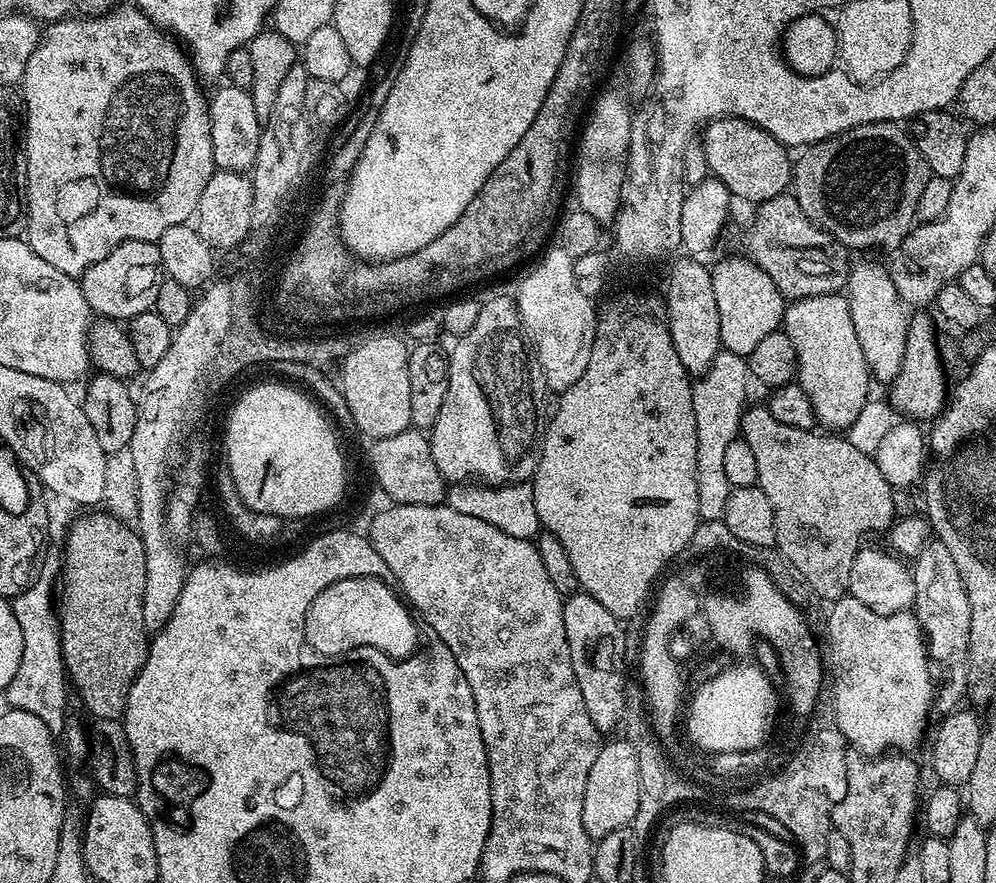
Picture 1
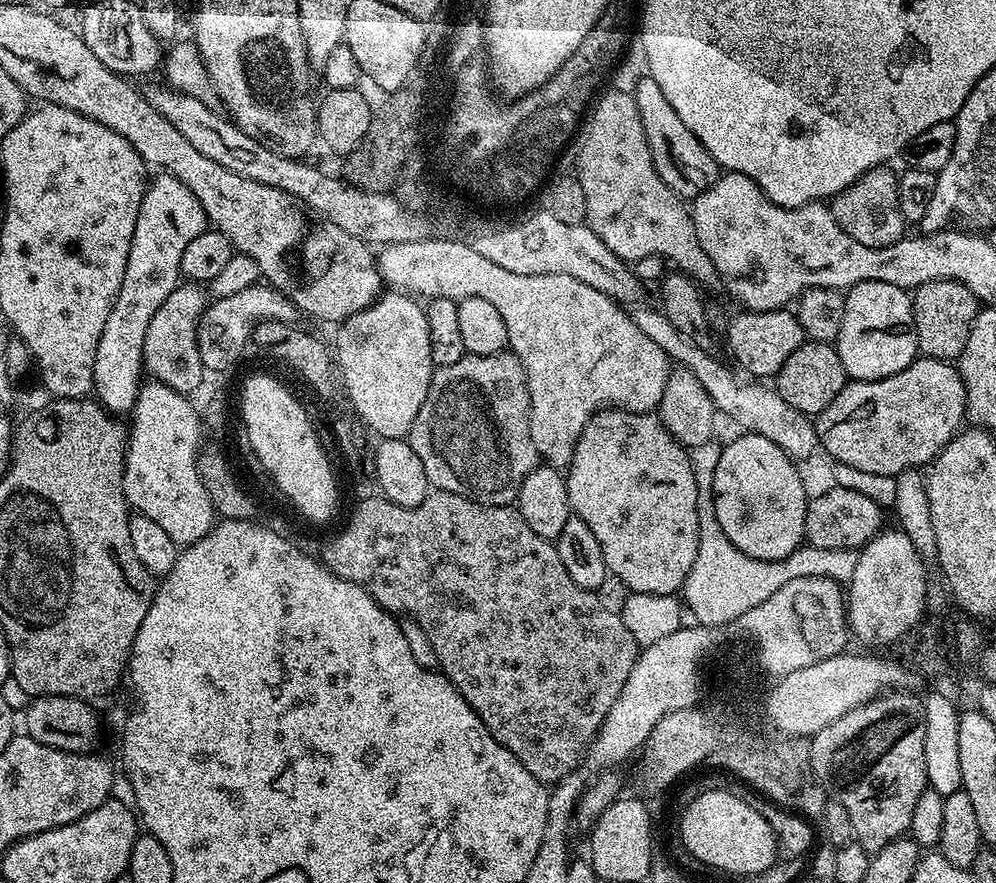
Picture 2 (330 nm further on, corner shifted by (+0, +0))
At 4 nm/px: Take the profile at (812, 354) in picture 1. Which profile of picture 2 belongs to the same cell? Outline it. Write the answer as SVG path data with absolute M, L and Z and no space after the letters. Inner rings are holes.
M858 282L847 289L842 330L838 330L834 347L849 381L890 378L890 374L906 370L917 359L912 302L905 289L890 286L890 282Z

